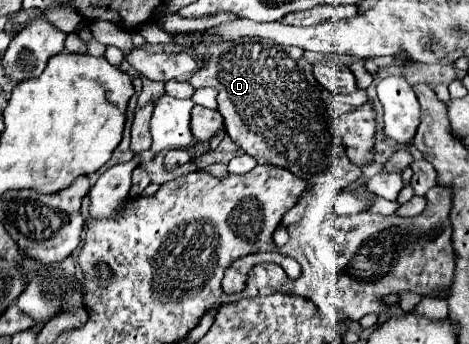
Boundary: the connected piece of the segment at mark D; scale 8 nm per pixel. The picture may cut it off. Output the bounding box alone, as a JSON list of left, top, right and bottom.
[174,32,360,292]

